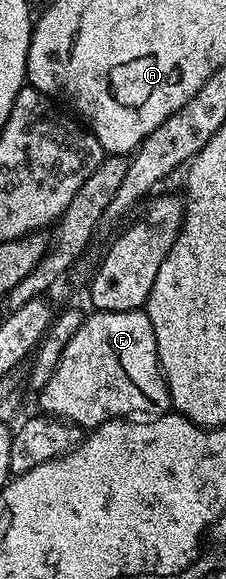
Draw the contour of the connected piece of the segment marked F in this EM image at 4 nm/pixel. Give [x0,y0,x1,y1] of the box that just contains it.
[38,309,172,431]

